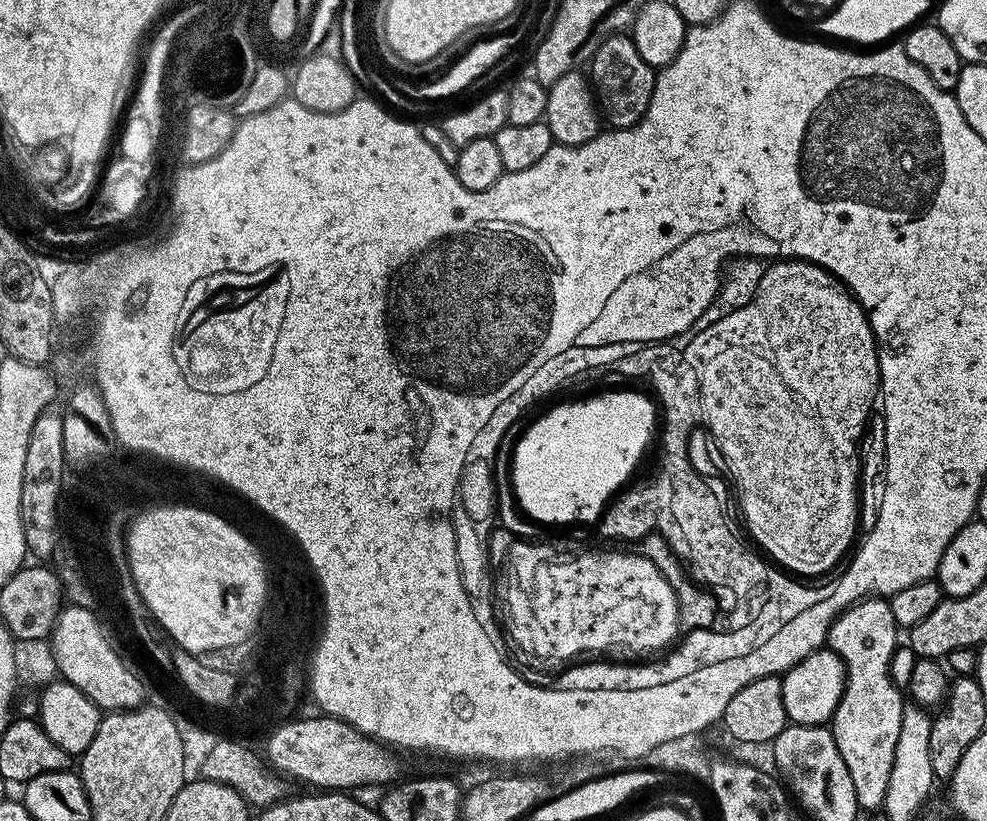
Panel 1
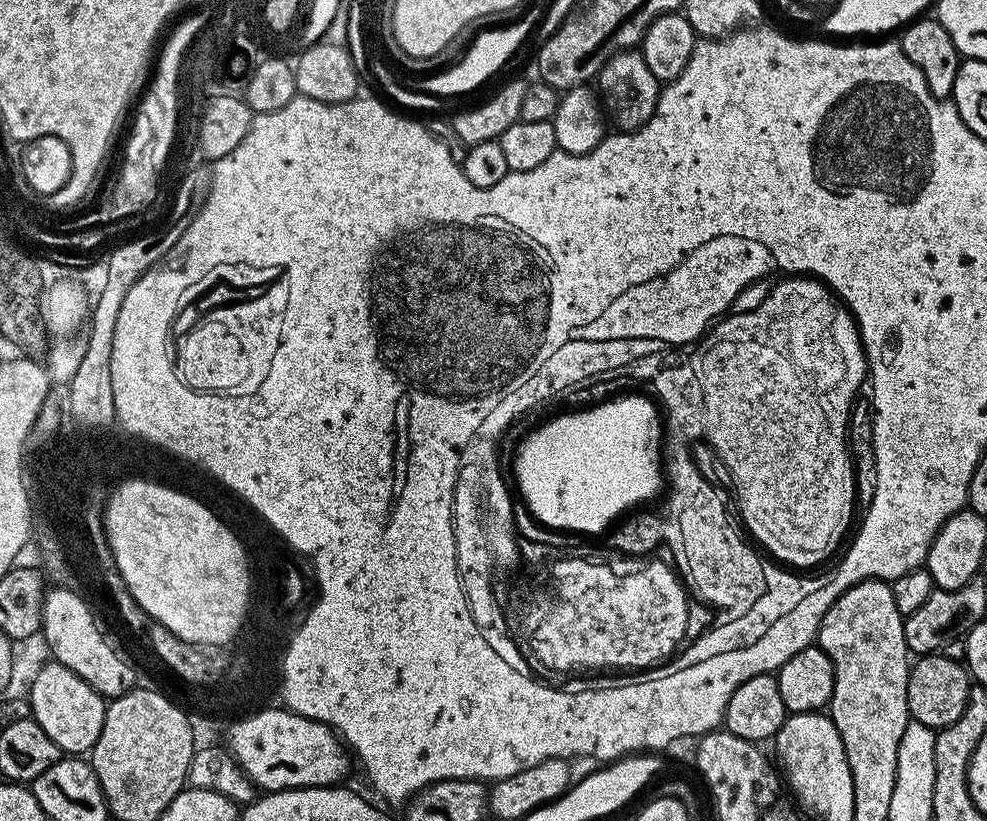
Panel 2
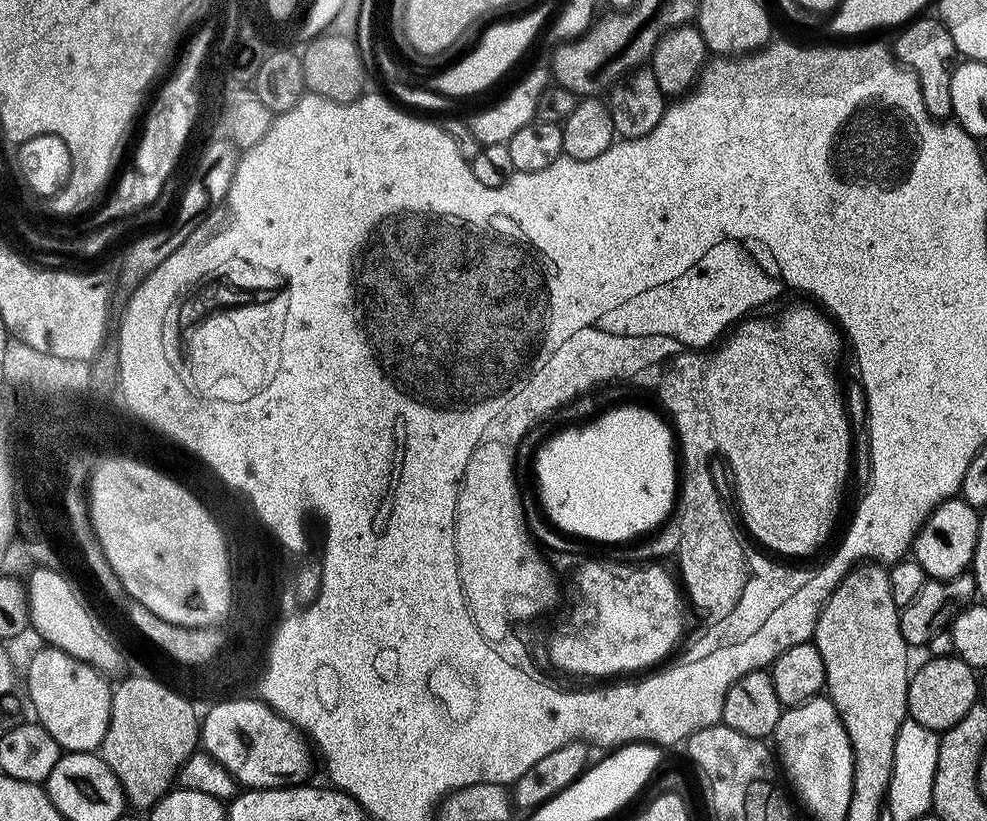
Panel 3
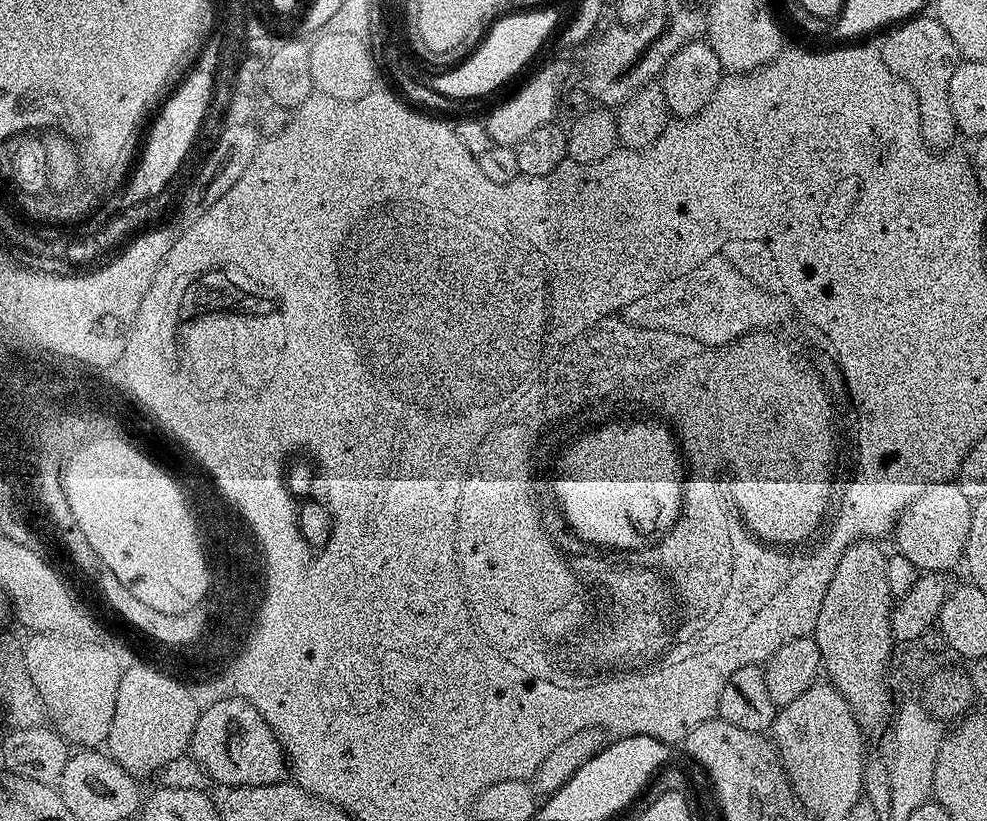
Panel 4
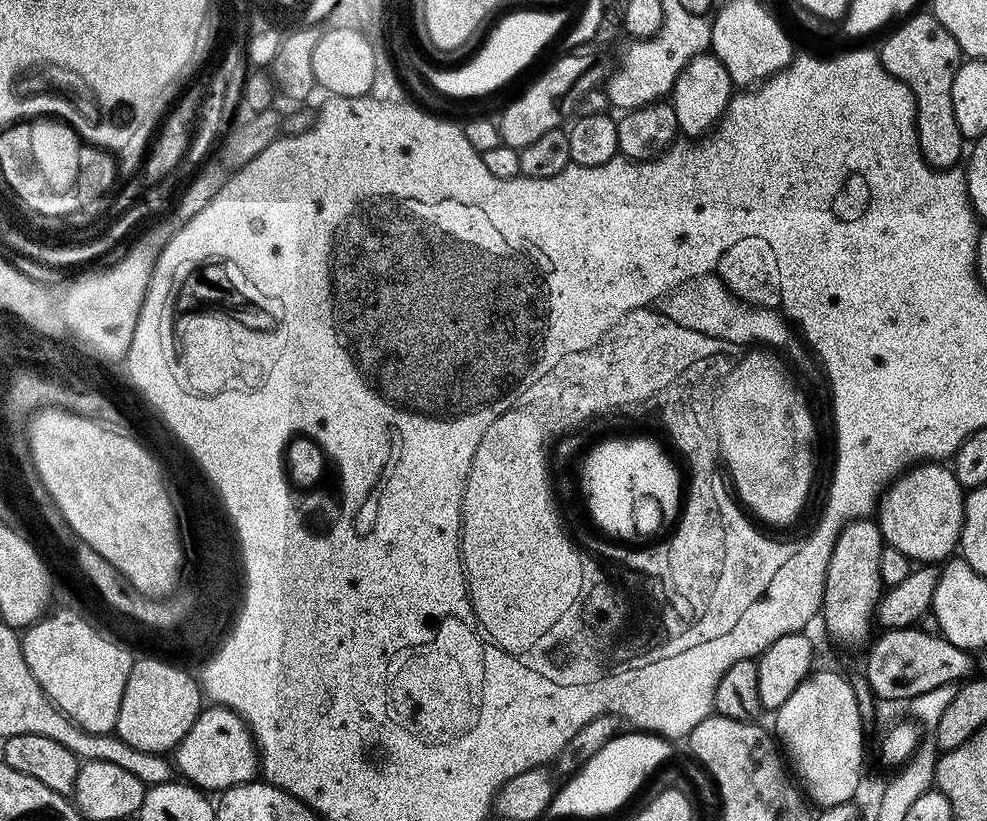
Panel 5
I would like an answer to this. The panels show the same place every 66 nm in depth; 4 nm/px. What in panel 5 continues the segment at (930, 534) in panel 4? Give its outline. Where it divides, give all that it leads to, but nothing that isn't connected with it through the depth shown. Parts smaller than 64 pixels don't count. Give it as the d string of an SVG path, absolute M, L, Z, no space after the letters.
M925 462L900 473L878 501L878 523L885 545L902 550L909 560L920 564L948 560L960 543L965 495L955 471L947 463Z

